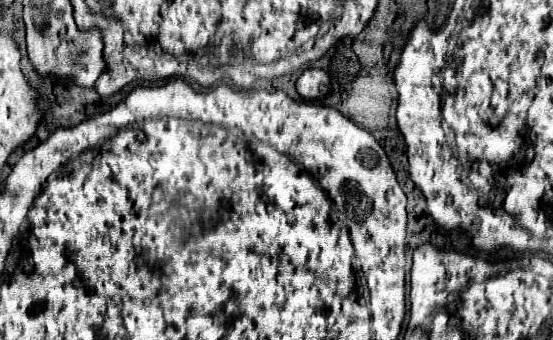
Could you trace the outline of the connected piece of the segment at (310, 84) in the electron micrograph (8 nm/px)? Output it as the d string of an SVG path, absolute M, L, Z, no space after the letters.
M312 68L312 70L304 70L300 74L300 78L296 80L296 90L298 90L298 94L302 98L314 100L314 98L318 98L322 94L328 94L328 90L330 90L328 84L330 84L328 74L322 72L322 70Z

